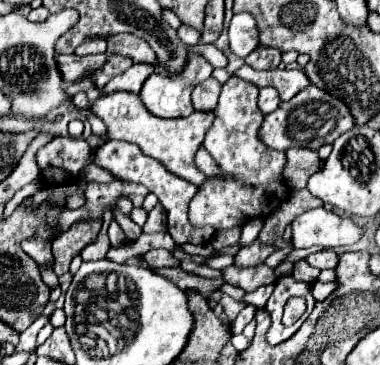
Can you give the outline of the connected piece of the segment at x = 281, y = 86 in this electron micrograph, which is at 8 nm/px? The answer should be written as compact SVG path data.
M242 65L234 75L242 81L248 81L256 87L274 87L280 93L282 101L290 101L298 91L308 87L308 77L302 69L272 69L272 71L256 71L248 65Z

